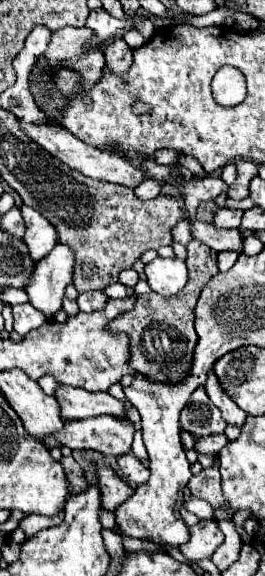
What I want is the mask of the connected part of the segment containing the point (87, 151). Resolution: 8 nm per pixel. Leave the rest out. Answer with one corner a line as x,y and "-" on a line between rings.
18,120
18,124
22,126
22,130
26,130
28,138
34,138
34,142
38,142
38,146
42,146
46,152
50,152
52,156
56,156
58,160
62,160
64,164
68,164
72,170
78,170
80,174
84,174
88,178
102,180
102,182
114,182
114,184
122,184
122,186
130,186
130,188
136,188
144,180
144,172
138,170
138,168
134,168
124,156
118,156
116,152
110,152
110,150
88,146
82,140
78,140
76,136
72,136
60,124
36,126
36,124
28,124
28,122
24,124
20,120

